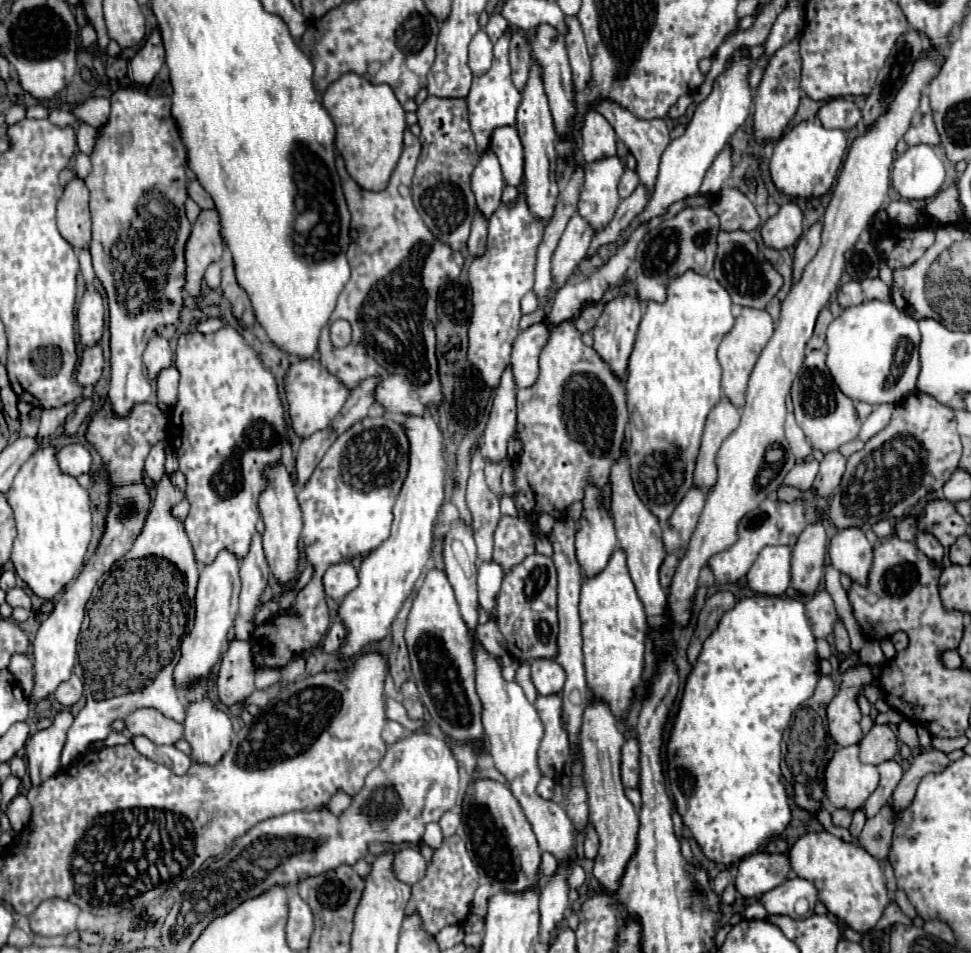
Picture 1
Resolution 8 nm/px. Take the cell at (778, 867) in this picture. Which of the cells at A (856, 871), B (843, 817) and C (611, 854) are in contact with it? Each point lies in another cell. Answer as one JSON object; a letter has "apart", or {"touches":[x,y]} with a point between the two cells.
{"A":{"touches":[789,863]},"B":"apart","C":"apart"}

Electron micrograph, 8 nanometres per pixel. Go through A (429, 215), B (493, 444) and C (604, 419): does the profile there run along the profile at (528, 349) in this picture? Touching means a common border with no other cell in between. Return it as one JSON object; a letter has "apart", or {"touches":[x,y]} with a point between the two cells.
{"A":"apart","B":{"touches":[513,376]},"C":{"touches":[538,362]}}

